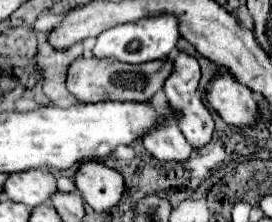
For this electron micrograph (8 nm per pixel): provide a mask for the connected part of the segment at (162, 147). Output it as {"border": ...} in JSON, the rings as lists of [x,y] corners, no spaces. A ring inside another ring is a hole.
{"border":[[[166,122],[164,128],[156,128],[144,136],[144,148],[160,162],[186,162],[192,154],[192,146],[180,132],[176,122]]]}

